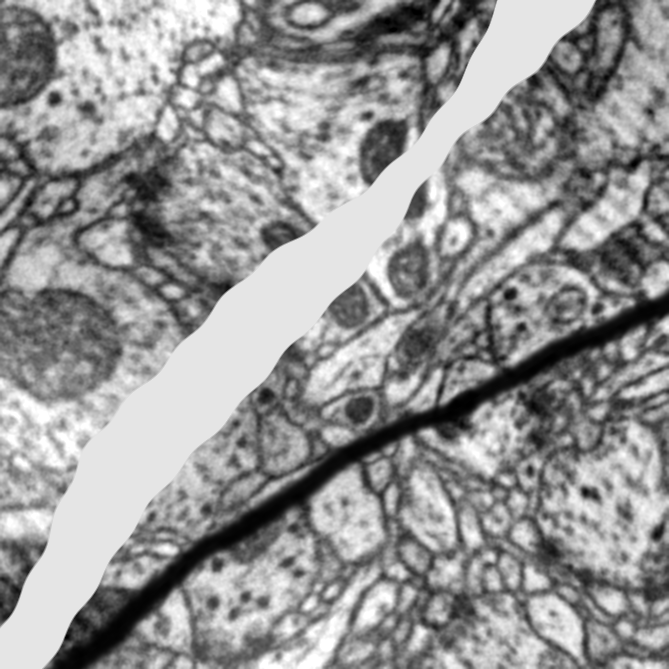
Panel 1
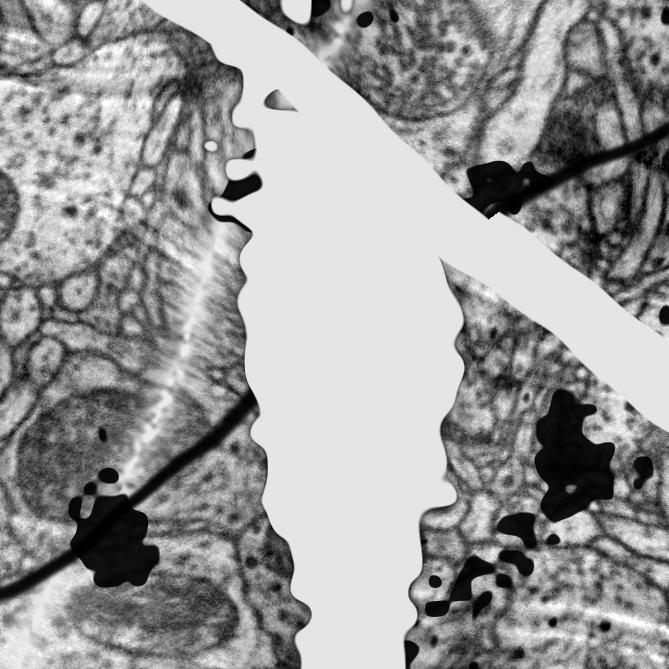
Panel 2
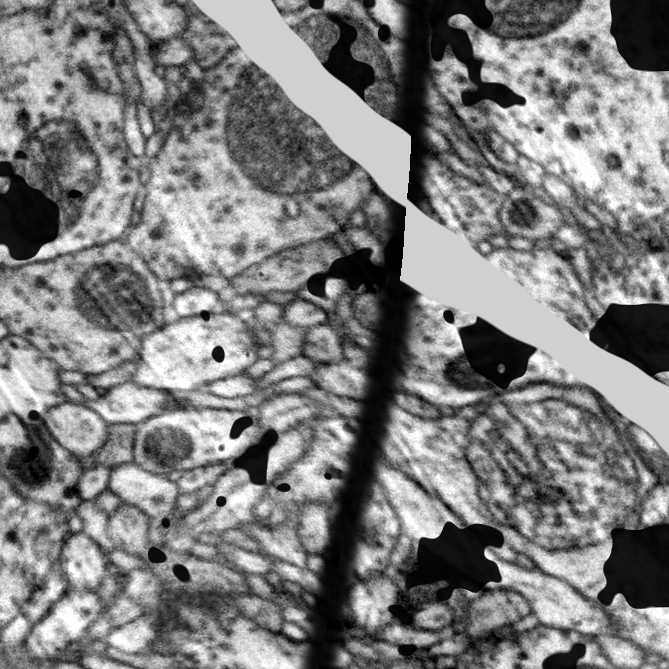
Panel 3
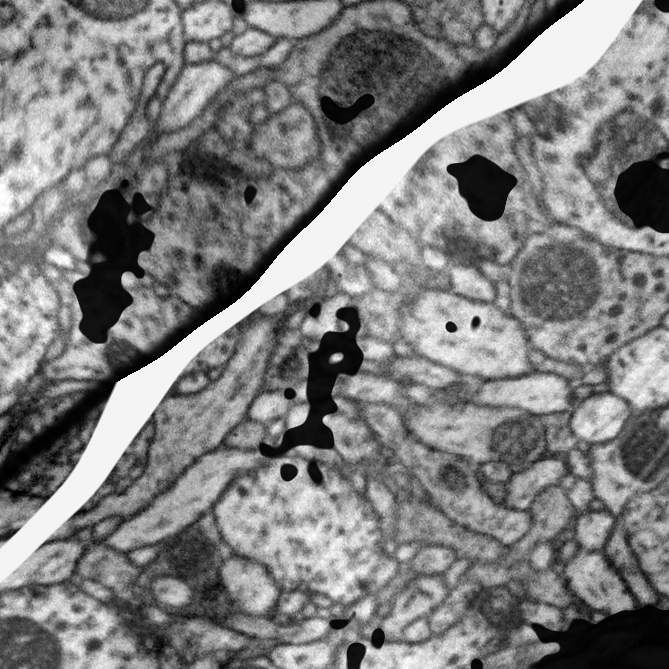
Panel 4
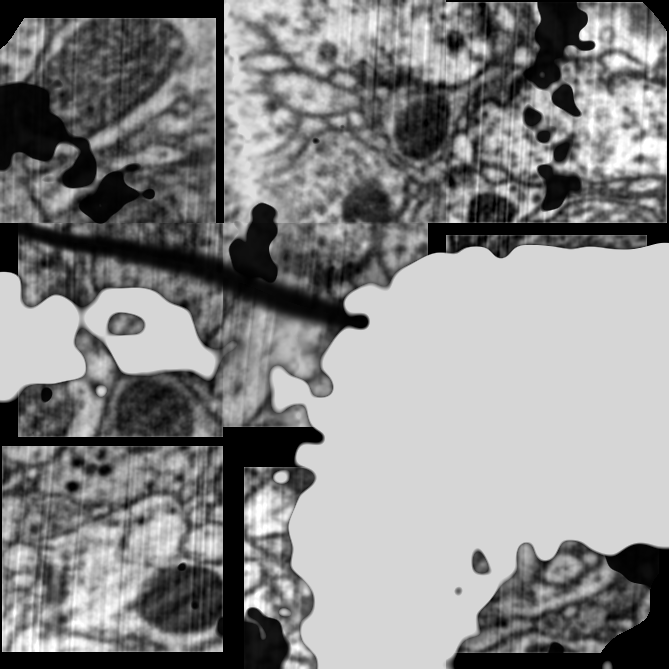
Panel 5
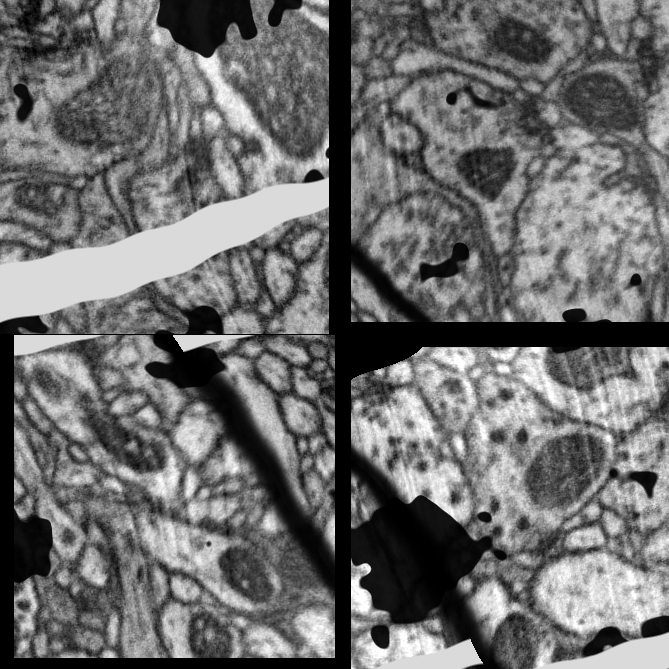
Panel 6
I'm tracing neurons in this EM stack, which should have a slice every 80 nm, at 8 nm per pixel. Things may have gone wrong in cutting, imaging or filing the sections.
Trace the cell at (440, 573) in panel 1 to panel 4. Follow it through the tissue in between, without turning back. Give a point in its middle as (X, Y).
(521, 486)

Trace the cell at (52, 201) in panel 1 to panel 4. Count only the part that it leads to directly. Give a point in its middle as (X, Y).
(197, 84)

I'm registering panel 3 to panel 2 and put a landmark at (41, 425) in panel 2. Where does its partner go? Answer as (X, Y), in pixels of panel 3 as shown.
(365, 34)

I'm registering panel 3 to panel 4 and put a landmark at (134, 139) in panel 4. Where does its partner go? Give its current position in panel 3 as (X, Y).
(492, 137)

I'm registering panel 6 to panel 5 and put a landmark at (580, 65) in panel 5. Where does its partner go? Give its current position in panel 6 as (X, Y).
(656, 243)

